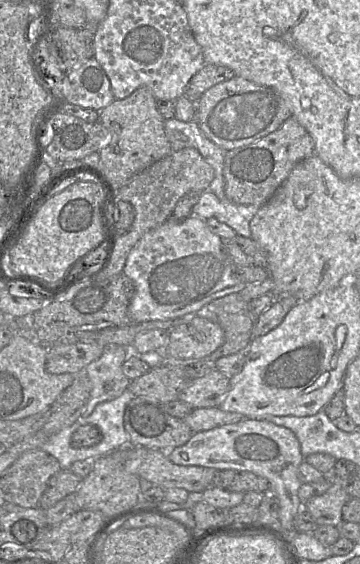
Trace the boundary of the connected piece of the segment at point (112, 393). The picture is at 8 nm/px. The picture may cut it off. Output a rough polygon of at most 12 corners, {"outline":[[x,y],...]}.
{"outline":[[107,345],[85,367],[92,390],[81,417],[119,397],[130,349]]}

